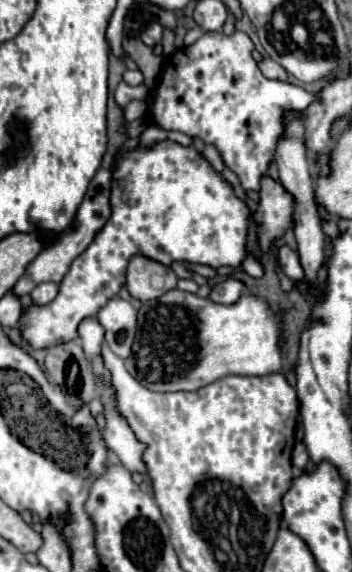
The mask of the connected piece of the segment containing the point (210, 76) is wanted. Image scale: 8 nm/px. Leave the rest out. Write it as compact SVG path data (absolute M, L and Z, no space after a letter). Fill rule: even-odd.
M236 31L230 37L226 37L224 33L206 33L194 45L174 51L164 61L160 77L162 81L158 81L158 87L154 89L150 113L152 123L162 129L182 131L190 137L200 137L204 143L216 145L224 165L238 175L242 187L246 191L260 191L260 181L268 175L270 163L274 161L276 141L284 137L286 113L296 113L304 117L308 107L320 101L320 97L318 93L310 93L298 85L266 79L256 67L252 49L254 45L250 37Z

